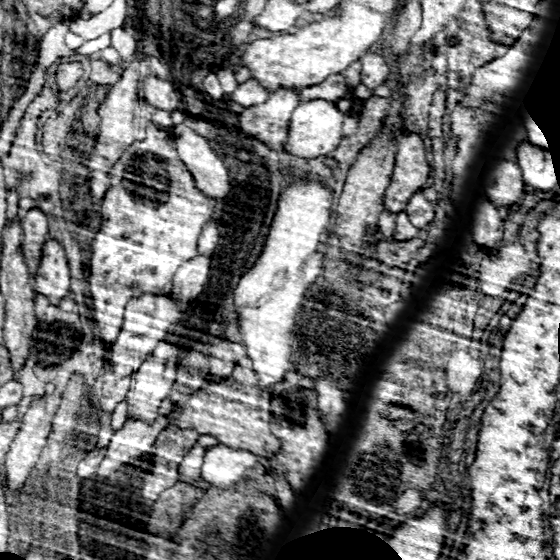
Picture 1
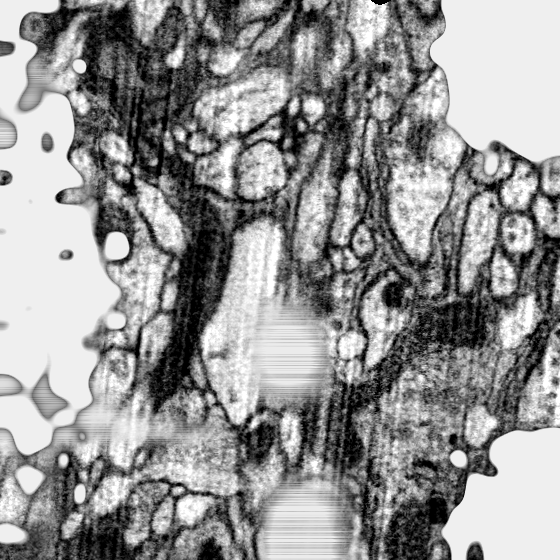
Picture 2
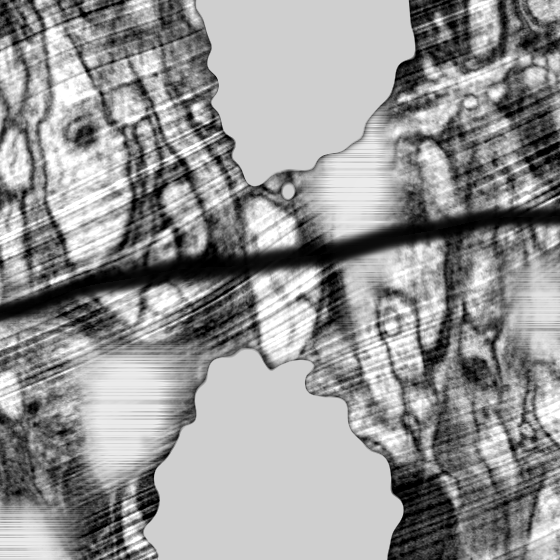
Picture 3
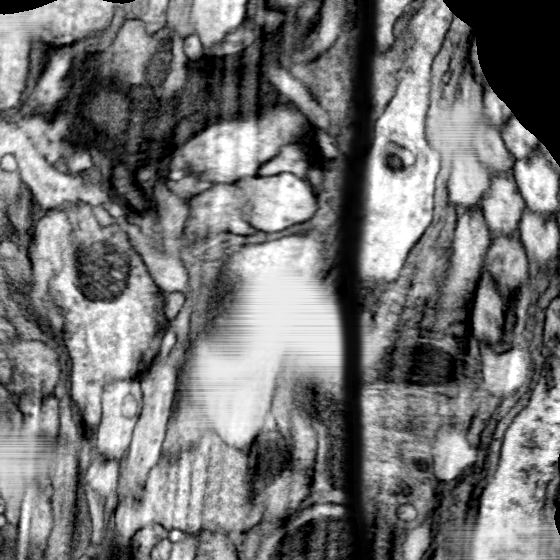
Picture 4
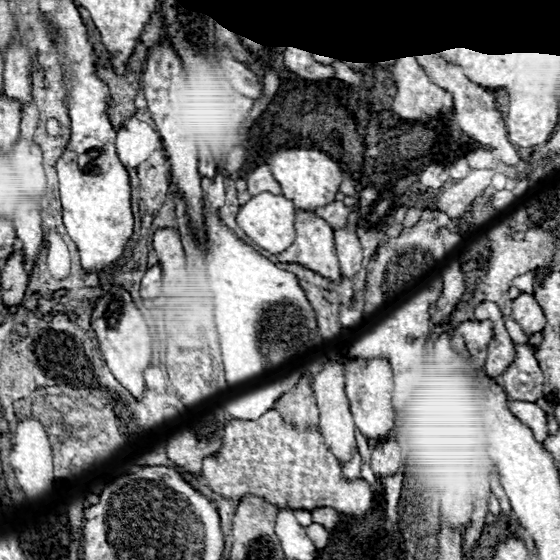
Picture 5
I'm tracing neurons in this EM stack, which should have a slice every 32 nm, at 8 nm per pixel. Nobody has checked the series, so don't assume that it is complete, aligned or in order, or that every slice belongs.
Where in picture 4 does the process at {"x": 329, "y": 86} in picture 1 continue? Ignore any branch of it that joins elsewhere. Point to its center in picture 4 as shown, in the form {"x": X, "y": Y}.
{"x": 292, "y": 162}

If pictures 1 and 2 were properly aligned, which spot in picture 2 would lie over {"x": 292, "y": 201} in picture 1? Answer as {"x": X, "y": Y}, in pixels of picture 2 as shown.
{"x": 247, "y": 244}

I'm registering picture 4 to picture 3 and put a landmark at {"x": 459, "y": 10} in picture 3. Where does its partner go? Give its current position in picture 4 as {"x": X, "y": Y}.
{"x": 35, "y": 55}

